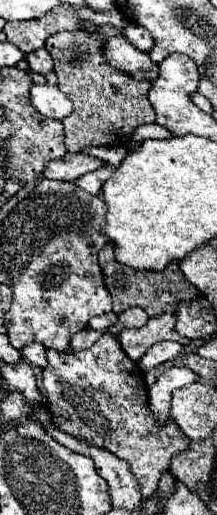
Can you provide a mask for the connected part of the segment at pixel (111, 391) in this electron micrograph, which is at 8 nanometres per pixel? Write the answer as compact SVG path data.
M128 309L118 315L116 327L106 333L104 339L98 339L90 349L76 353L56 353L50 349L46 353L48 367L42 373L46 407L52 413L54 427L128 461L144 499L156 491L160 475L168 471L170 459L188 449L190 443L174 421L154 421L148 407L148 387L142 371L128 359L116 339L114 331L142 327L146 321L148 315L142 309Z

